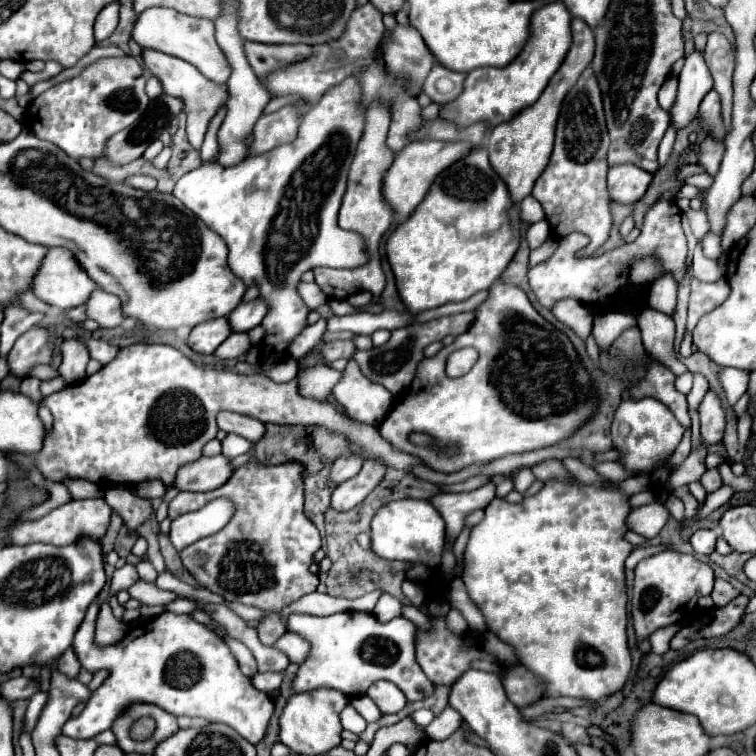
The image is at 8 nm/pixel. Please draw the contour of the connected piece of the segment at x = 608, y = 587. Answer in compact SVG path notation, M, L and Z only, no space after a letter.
M550 480L544 484L544 488L538 494L524 498L524 502L520 502L520 504L510 504L504 498L496 496L486 506L484 520L478 526L474 526L470 532L466 552L464 552L466 568L462 572L462 580L466 584L468 596L476 604L476 608L482 612L486 628L492 634L496 634L502 642L510 644L514 648L518 662L528 672L532 672L536 678L540 678L544 682L544 698L570 696L570 698L578 698L578 700L598 702L600 698L606 698L606 696L622 690L622 686L628 680L628 674L632 668L632 658L628 652L628 636L626 636L626 622L628 620L626 620L624 560L630 556L634 546L622 538L624 532L628 530L624 524L626 514L630 512L626 502L628 502L628 496L622 494L620 490L614 490L614 488L596 488L596 486L584 486L584 484L560 484L560 482Z

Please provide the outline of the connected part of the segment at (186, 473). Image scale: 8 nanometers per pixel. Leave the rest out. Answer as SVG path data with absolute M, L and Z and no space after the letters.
M222 454L214 458L202 456L196 462L184 464L184 468L176 472L176 480L172 486L180 492L208 492L220 488L220 484L224 484L230 474L232 464Z

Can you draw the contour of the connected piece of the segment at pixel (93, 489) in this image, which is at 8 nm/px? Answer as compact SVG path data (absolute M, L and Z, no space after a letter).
M66 478L64 486L70 490L72 498L94 498L94 496L100 498L104 494L104 488L100 484L90 482L90 480L80 480L78 478L76 482L72 482L70 478Z

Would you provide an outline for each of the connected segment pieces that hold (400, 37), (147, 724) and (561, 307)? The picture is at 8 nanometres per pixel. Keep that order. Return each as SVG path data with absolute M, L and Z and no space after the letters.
M396 24L392 32L384 32L382 58L392 74L404 74L410 78L410 90L414 94L420 92L424 78L434 66L434 58L428 54L420 32L402 24Z
M144 716L144 718L140 718L140 720L136 720L136 722L132 724L130 736L132 736L134 740L148 740L148 738L154 734L154 728L156 728L154 720L148 718L148 716Z
M562 300L552 308L552 314L566 324L570 330L574 330L574 334L582 340L586 340L592 332L592 324L594 324L594 316L592 316L592 308L576 302L576 300Z

